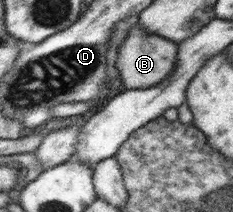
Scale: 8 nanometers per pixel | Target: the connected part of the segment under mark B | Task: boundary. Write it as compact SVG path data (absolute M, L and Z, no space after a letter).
M139 24L133 25L122 41L117 46L115 69L126 89L144 89L155 85L165 80L165 76L169 76L169 72L173 72L176 67L178 45L158 35L149 35Z

